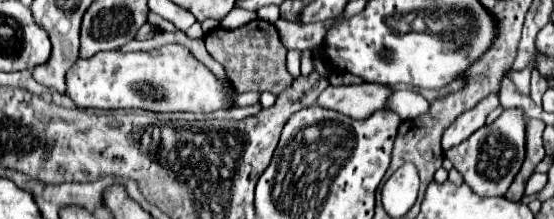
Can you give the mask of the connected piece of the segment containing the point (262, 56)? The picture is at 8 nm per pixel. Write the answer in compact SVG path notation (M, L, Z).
M249 21L243 27L237 29L223 29L217 27L215 31L209 31L205 35L205 45L209 55L219 61L225 67L227 79L235 87L235 91L269 91L273 95L279 95L285 87L293 83L293 77L285 69L285 55L287 49L283 47L279 33L273 23L269 21Z

